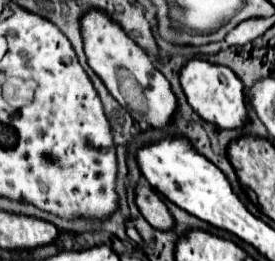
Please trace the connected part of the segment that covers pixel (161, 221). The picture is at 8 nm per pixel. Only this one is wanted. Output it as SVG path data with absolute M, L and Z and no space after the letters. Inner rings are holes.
M138 183L136 185L136 205L140 209L140 213L144 215L144 219L156 227L156 229L170 229L172 227L172 215L166 209L166 205L160 201L158 193L146 185L146 183Z

